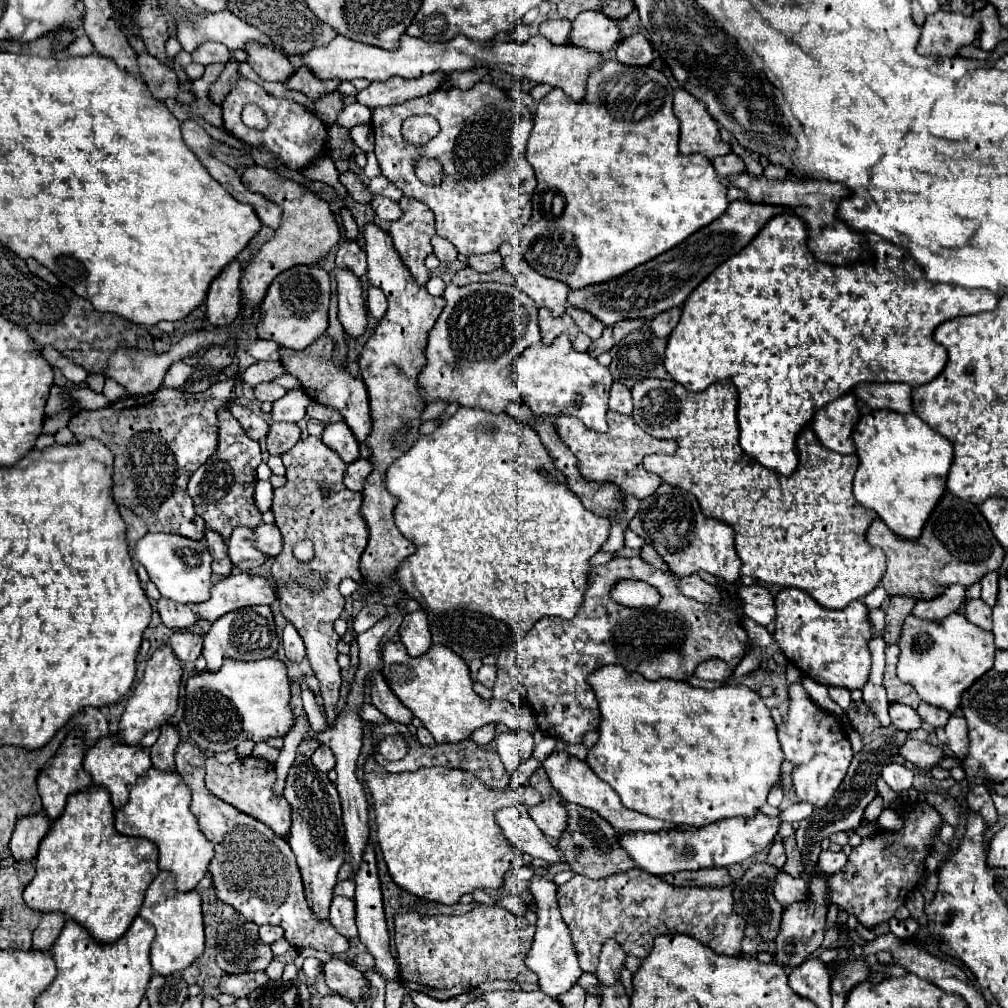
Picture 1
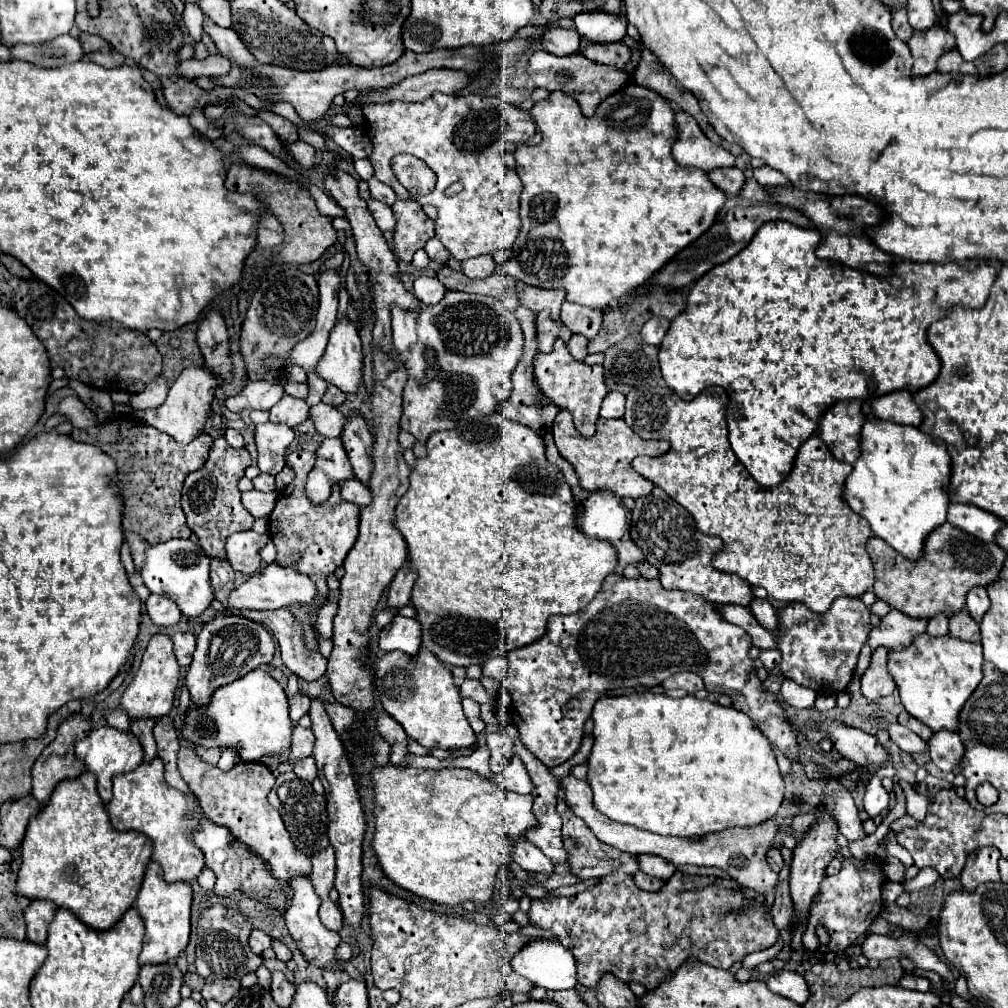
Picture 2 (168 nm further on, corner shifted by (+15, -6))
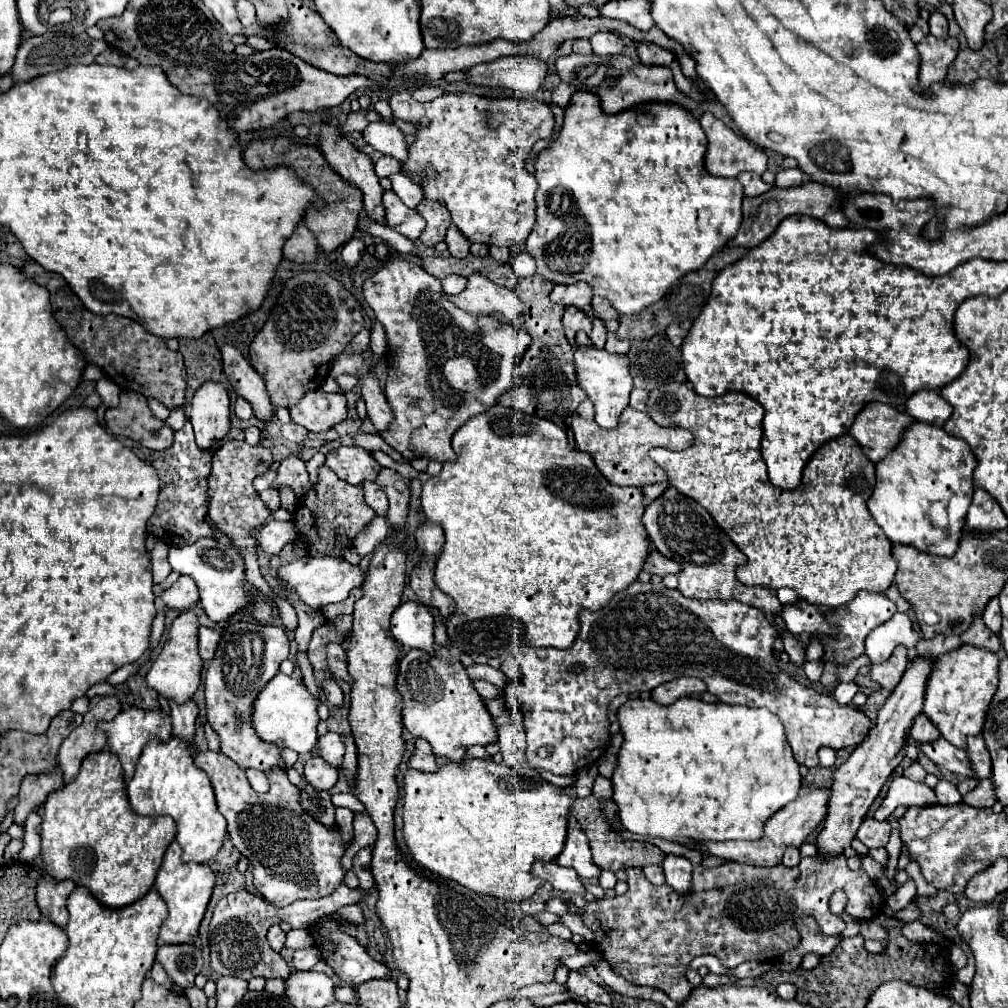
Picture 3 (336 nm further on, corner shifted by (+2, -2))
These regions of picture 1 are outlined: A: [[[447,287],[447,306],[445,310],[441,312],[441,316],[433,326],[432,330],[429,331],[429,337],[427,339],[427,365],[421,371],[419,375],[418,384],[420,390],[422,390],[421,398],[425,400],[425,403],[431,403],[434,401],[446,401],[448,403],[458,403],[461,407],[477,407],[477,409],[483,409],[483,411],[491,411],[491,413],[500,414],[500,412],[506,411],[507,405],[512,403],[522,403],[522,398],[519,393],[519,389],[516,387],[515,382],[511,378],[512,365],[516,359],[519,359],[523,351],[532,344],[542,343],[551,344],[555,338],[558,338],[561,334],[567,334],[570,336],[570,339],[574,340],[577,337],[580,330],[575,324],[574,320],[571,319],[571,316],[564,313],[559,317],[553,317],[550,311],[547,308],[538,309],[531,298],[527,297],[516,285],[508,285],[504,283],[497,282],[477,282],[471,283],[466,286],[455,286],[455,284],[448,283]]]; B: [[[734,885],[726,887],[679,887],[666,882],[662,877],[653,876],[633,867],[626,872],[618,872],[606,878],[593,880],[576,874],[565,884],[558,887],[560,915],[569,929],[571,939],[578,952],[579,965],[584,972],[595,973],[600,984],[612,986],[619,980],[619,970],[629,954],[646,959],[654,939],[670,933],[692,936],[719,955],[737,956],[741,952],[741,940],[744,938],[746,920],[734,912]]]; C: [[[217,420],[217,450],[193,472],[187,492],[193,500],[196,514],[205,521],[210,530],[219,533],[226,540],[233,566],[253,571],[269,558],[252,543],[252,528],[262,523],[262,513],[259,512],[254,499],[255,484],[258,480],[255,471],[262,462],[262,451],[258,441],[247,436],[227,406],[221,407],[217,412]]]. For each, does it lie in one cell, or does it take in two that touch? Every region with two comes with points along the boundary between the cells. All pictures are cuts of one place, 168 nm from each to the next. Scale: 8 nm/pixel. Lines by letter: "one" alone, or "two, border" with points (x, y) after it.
A: two, border (538, 309), (537, 324), (541, 340)
B: two, border (627, 954), (613, 938), (608, 938), (600, 947), (594, 972)
C: two, border (251, 528), (245, 525), (238, 525), (230, 533), (227, 540)

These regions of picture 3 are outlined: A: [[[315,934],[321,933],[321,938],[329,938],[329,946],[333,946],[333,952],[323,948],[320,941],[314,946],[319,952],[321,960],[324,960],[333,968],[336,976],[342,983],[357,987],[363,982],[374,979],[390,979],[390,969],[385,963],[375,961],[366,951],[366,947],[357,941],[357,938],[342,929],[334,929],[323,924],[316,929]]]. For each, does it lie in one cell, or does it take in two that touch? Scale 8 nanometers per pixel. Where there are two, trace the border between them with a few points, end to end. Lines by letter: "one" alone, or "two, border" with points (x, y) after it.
A: one

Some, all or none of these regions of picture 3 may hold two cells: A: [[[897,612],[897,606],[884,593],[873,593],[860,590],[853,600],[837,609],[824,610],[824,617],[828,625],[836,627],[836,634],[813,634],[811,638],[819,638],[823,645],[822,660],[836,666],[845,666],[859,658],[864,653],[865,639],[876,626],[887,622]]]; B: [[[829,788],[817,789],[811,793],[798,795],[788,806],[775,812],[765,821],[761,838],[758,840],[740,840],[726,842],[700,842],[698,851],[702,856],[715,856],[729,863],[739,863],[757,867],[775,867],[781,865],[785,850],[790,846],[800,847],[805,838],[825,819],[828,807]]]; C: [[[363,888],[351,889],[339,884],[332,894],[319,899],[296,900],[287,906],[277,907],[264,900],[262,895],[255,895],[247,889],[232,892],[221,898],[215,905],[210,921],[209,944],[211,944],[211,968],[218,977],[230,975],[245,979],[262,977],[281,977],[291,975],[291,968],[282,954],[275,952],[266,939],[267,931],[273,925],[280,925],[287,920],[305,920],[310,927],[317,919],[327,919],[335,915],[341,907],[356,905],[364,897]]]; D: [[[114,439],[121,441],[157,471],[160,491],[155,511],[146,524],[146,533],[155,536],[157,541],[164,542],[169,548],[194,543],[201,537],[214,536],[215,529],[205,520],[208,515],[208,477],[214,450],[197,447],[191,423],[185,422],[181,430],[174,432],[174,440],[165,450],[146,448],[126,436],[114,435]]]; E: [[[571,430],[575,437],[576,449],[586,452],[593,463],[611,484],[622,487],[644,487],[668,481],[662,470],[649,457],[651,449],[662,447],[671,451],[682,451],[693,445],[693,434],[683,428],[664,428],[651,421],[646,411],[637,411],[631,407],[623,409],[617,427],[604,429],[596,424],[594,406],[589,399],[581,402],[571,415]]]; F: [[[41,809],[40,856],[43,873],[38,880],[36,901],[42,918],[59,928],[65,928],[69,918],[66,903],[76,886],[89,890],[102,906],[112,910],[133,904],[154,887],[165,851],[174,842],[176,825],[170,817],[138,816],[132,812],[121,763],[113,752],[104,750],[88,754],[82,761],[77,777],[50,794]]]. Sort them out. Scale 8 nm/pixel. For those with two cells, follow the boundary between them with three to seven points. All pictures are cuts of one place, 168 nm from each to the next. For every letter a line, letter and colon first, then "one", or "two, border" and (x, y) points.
A: one
B: one
C: one
D: one
E: one
F: two, border (43, 872), (55, 880), (71, 880), (76, 885)

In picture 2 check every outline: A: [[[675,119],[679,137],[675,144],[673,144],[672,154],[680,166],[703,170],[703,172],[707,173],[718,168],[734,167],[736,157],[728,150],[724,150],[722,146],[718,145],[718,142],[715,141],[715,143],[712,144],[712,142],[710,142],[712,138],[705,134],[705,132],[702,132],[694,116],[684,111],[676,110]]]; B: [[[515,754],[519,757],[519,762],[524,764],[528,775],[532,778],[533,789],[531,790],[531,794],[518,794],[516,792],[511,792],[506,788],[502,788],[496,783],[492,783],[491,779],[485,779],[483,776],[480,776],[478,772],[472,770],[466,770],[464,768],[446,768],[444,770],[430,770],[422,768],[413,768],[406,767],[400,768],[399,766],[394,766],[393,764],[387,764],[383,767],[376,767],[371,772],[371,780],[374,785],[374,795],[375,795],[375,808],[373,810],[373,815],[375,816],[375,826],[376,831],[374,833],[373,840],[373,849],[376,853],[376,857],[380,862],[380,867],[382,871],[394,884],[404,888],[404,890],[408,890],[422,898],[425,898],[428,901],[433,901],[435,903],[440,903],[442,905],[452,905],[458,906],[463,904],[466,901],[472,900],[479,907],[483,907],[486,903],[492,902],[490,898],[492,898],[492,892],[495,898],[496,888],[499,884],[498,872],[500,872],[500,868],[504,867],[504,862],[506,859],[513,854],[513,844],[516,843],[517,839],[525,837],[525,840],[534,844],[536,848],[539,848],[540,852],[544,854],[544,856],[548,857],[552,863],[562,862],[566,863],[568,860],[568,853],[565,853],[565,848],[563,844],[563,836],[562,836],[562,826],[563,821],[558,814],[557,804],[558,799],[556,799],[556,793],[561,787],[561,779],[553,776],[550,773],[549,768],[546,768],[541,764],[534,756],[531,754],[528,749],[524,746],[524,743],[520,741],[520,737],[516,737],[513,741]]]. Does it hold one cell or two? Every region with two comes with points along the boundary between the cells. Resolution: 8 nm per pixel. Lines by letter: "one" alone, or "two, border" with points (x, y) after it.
A: one
B: two, border (531, 794), (532, 812), (536, 825), (531, 827), (525, 833), (525, 836)

